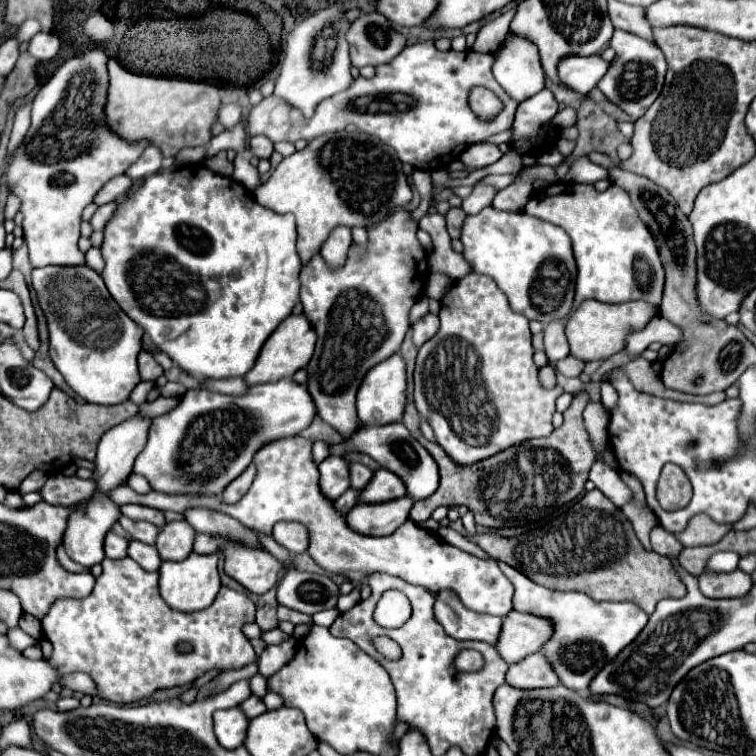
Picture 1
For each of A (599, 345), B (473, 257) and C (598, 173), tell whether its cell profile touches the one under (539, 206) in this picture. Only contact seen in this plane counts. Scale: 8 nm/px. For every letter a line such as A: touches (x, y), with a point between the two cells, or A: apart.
A: touches (615, 303)
B: touches (571, 248)
C: touches (582, 183)

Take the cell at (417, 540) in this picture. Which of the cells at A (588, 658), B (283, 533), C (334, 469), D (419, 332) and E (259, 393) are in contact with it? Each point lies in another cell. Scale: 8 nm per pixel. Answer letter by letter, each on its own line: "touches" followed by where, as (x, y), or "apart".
A: touches (510, 582)
B: touches (297, 523)
C: touches (319, 486)
D: apart
E: touches (185, 494)

